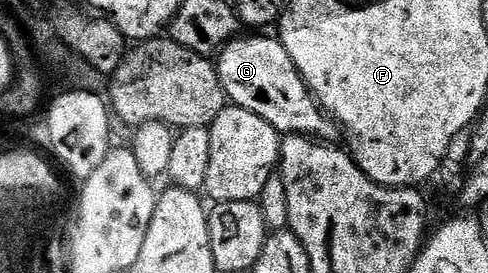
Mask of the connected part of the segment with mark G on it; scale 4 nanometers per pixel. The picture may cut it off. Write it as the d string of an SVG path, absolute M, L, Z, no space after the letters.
M266 34L250 35L254 36L247 40L231 39L217 53L218 81L226 92L227 101L260 115L279 134L299 133L322 142L332 139L335 121L328 118L318 101L310 95L310 89L302 81L288 50L284 50L281 39L269 40L262 36Z

